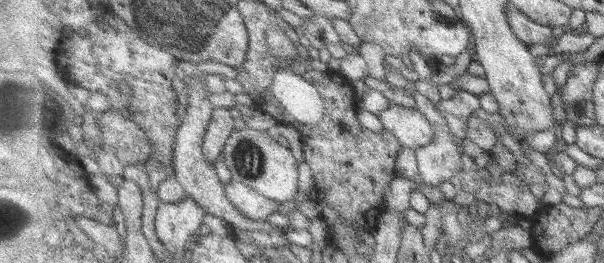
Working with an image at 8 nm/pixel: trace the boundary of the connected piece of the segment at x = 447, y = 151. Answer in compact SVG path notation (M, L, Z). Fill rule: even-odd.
M434 125L436 139L429 146L416 150L418 170L422 183L439 189L441 183L451 181L451 177L462 174L464 154L455 143L451 133L447 133Z

